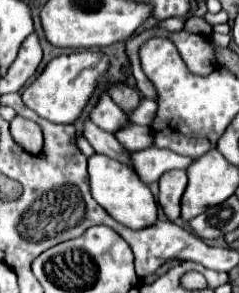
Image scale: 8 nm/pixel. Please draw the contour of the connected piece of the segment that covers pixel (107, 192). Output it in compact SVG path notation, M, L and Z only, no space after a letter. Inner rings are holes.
M93 155L89 159L89 177L91 177L91 195L93 199L121 225L129 229L145 229L155 225L157 221L157 201L151 193L151 189L139 179L139 175L129 169L127 165L105 157L105 155Z

